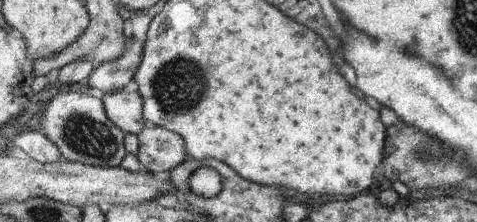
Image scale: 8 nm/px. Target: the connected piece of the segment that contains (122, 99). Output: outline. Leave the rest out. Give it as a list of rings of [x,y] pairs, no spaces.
[[[121,89],[107,95],[99,95],[99,99],[103,101],[103,109],[109,121],[113,121],[117,129],[135,135],[143,129],[143,101],[137,91]]]

